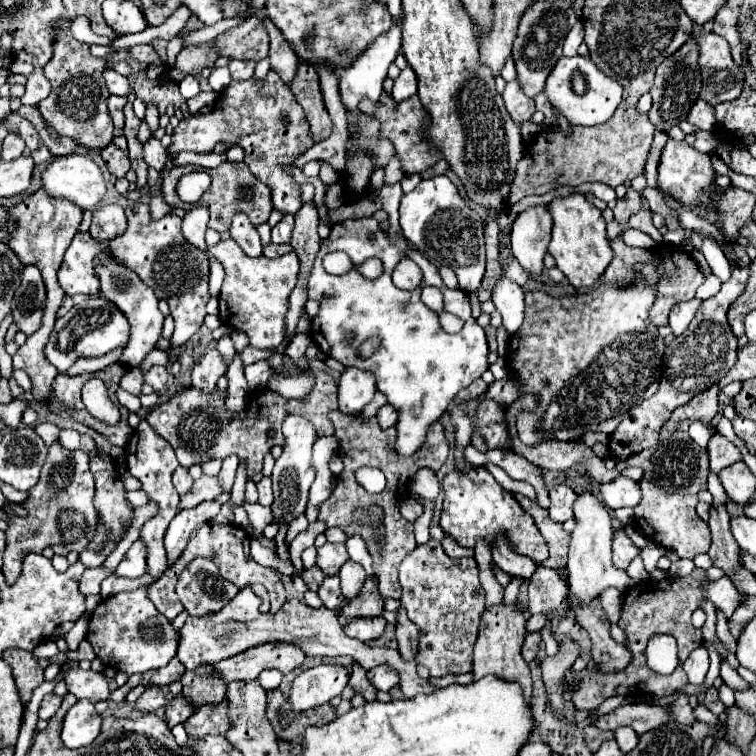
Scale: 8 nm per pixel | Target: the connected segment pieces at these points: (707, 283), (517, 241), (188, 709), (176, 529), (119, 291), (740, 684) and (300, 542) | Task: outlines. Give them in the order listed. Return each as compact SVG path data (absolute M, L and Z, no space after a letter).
M708 274L708 276L706 276L706 280L704 280L704 284L698 288L698 292L696 292L696 298L700 298L700 300L706 300L706 298L714 296L714 294L720 290L720 286L722 286L722 282L718 280L718 276L714 276L714 274Z
M546 206L526 208L512 226L512 252L530 278L544 272L544 254L550 242L550 230L552 218Z
M174 698L168 702L166 706L166 722L168 726L172 728L174 724L180 724L180 722L186 722L190 716L192 716L192 706L184 700L184 698Z
M212 500L212 502L202 502L190 510L182 510L168 526L166 530L166 538L164 538L164 546L166 552L170 556L170 564L176 562L176 558L182 554L182 550L186 548L192 532L202 526L206 520L212 520L220 510L220 502Z
M104 254L98 256L100 262L104 266L98 266L98 278L100 278L100 292L104 298L108 298L110 302L118 304L118 308L122 308L122 312L126 312L126 318L130 320L130 344L124 348L122 356L120 356L120 364L124 366L140 366L140 362L144 360L144 356L156 348L158 340L162 338L162 324L164 324L164 314L158 310L158 298L154 296L154 292L150 290L150 286L146 286L134 272L130 272L128 268L122 268L122 264L118 264L116 260L106 258Z
M726 660L722 662L720 678L722 678L722 680L724 680L724 682L734 690L734 692L736 692L736 690L740 690L740 688L742 688L742 690L746 690L746 688L750 686L750 684L748 684L748 682L746 682L738 672L736 672L736 670L732 670L732 668L730 668L730 664L728 664Z
M314 522L290 542L290 556L292 556L292 564L296 568L296 574L300 574L300 570L302 570L302 558L300 558L302 552L306 548L310 548L314 544L314 538L324 530L326 530L326 526L322 522Z

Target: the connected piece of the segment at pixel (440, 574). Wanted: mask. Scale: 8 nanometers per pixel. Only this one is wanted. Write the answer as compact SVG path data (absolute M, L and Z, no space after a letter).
M428 540L428 544L416 546L416 550L404 558L400 566L400 584L402 608L420 628L418 664L426 666L432 678L470 672L472 648L478 638L484 610L484 590L478 582L476 560L450 560L440 542Z

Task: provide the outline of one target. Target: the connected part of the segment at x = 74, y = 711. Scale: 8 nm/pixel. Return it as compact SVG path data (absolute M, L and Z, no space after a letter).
M78 700L64 716L62 744L70 750L78 750L94 742L100 734L102 718L90 700Z

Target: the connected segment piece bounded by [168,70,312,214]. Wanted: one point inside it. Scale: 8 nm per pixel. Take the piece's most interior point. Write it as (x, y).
(263, 117)

